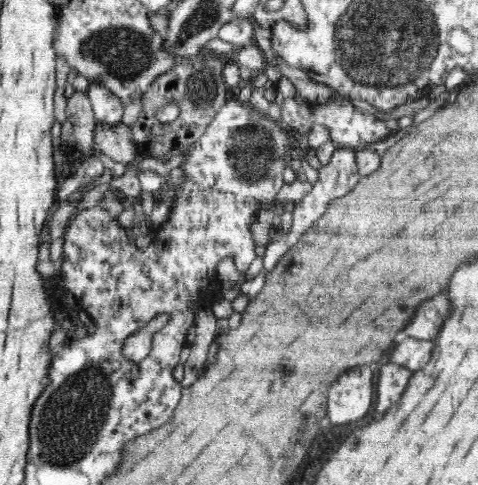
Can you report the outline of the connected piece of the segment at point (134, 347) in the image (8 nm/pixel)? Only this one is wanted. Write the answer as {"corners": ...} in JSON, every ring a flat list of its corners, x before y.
{"corners":[[158,314,154,320,150,320,146,326,142,326,138,332,130,334,123,347,123,354,135,364,145,363,151,349,151,338,155,332,168,324,168,314]]}

